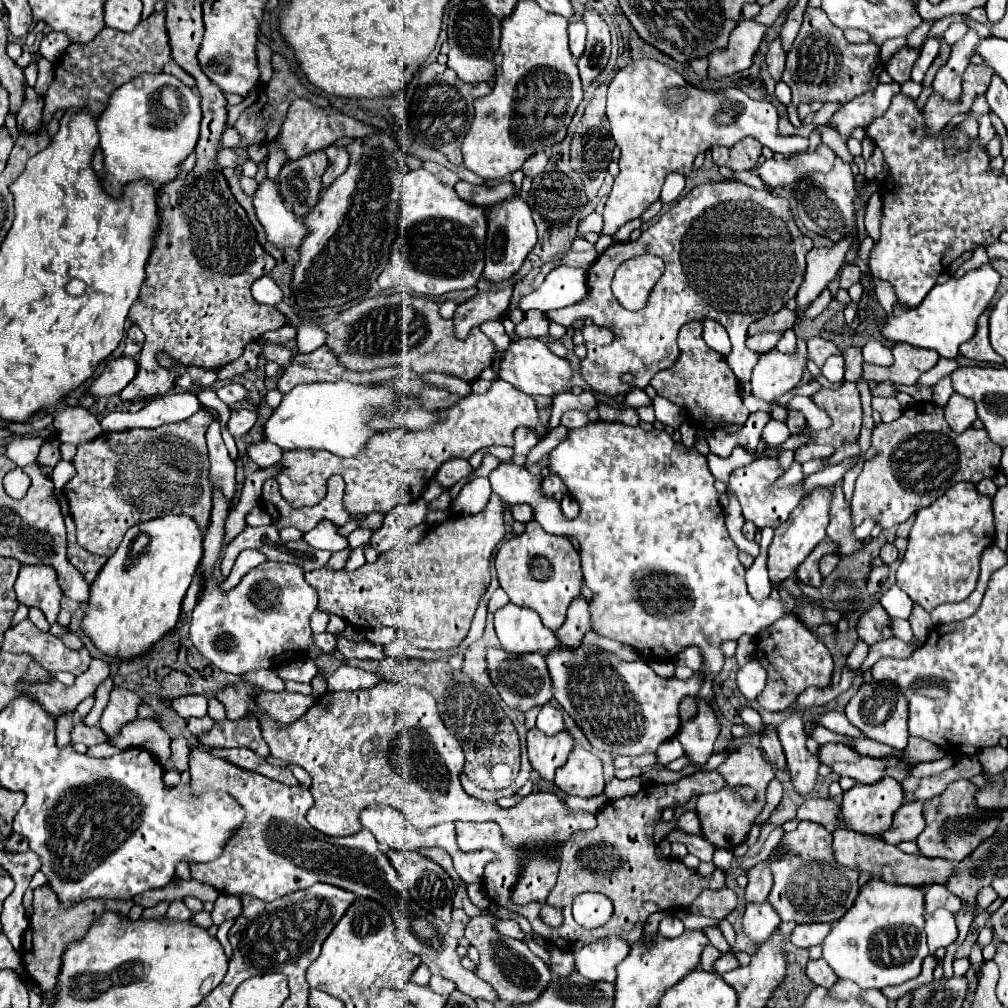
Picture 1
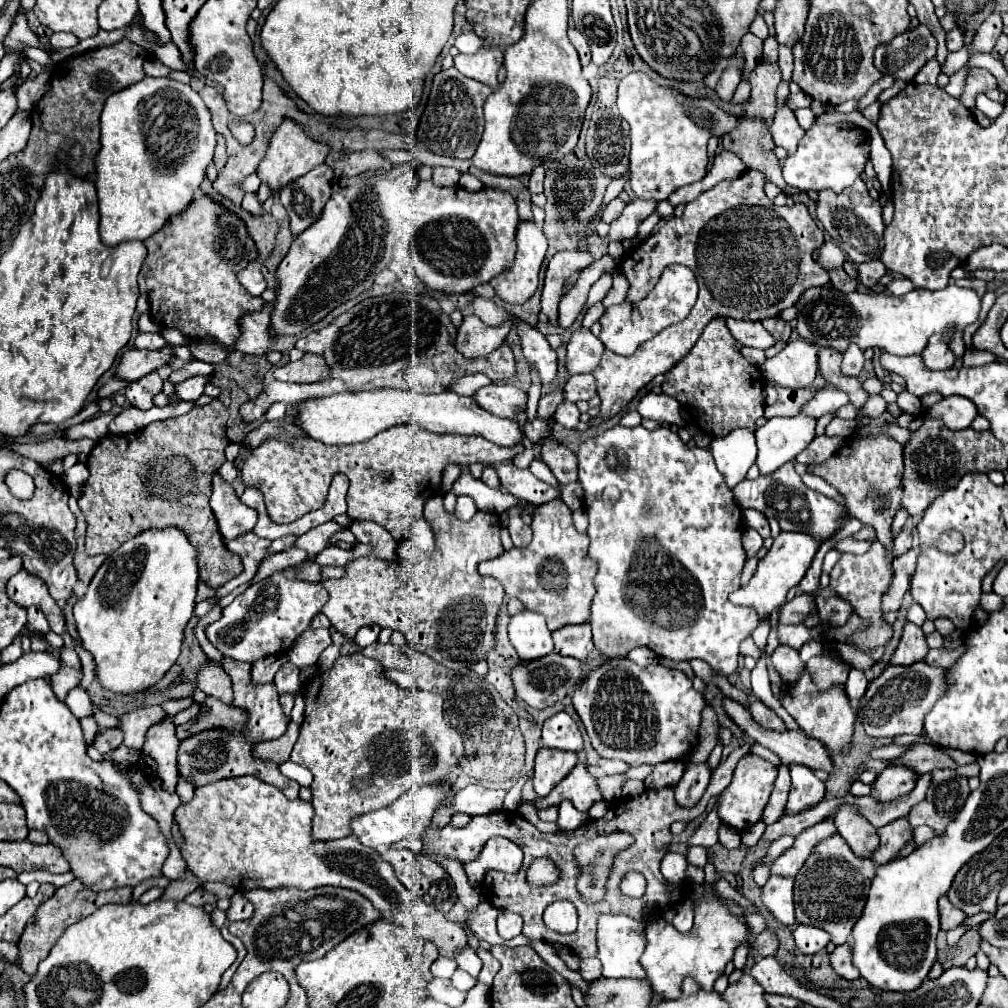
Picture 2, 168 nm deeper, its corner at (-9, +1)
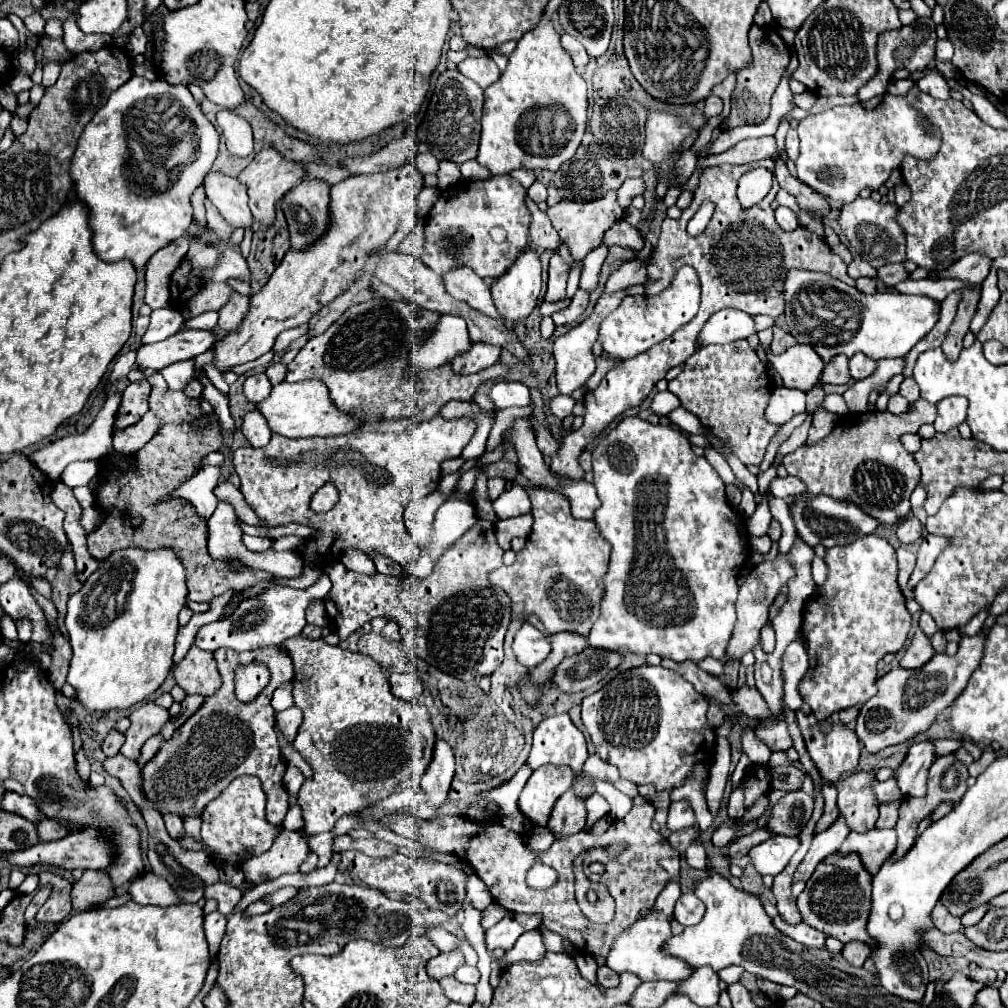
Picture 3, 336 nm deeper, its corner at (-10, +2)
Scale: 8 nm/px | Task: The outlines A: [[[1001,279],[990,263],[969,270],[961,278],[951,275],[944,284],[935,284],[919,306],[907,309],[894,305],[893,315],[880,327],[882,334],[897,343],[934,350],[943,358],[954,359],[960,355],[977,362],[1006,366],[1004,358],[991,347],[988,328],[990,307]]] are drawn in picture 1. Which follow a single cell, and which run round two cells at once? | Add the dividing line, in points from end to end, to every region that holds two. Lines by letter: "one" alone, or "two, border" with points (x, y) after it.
A: two, border (989, 309), (976, 321), (975, 333), (958, 348), (959, 354)

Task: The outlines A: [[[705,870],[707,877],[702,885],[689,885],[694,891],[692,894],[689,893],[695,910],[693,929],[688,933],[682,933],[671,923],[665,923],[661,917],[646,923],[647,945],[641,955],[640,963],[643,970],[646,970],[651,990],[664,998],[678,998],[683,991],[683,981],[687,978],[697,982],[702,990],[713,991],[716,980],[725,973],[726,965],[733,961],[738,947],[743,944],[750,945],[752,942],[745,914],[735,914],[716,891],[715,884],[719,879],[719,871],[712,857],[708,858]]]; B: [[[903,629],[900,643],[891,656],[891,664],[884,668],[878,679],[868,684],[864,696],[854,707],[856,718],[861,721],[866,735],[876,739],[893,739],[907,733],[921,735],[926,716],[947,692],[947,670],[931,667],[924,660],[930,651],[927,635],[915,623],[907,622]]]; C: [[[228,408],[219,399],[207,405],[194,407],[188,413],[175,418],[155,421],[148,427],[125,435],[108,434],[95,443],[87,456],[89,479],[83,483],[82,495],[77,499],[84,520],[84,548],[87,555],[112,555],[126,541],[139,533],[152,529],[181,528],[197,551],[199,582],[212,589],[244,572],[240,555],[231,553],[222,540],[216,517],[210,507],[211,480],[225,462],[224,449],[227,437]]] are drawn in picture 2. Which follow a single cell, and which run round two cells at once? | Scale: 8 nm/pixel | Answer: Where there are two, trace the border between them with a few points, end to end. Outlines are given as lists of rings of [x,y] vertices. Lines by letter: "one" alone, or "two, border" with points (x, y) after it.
A: one
B: two, border (923, 660), (907, 665), (891, 664)
C: one

